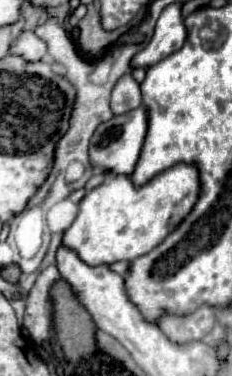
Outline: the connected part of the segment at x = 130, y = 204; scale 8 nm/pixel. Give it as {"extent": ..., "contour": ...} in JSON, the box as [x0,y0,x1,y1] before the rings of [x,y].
{"extent":[63,162,199,266],"contour":[[[185,162],[163,170],[139,188],[135,188],[129,176],[113,174],[81,200],[79,214],[67,228],[63,244],[75,250],[81,260],[91,266],[113,264],[119,260],[133,262],[159,246],[167,234],[171,234],[189,216],[199,198],[199,188],[197,164]]]}

